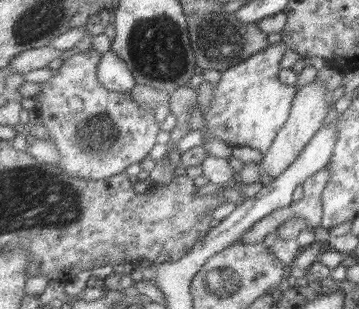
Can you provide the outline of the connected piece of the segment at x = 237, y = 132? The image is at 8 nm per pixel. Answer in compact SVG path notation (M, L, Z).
M287 41L271 44L265 51L250 57L247 61L223 73L222 79L213 89L214 99L204 121L207 132L197 129L179 143L185 153L193 147L204 147L210 135L231 146L251 147L264 155L271 150L278 135L291 117L291 111L299 89L290 86L282 79L282 61L287 55Z

